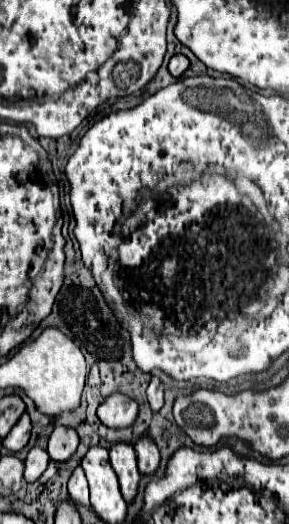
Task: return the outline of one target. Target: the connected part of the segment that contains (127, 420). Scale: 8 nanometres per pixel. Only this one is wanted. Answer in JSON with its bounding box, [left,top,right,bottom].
[97,393,137,429]

